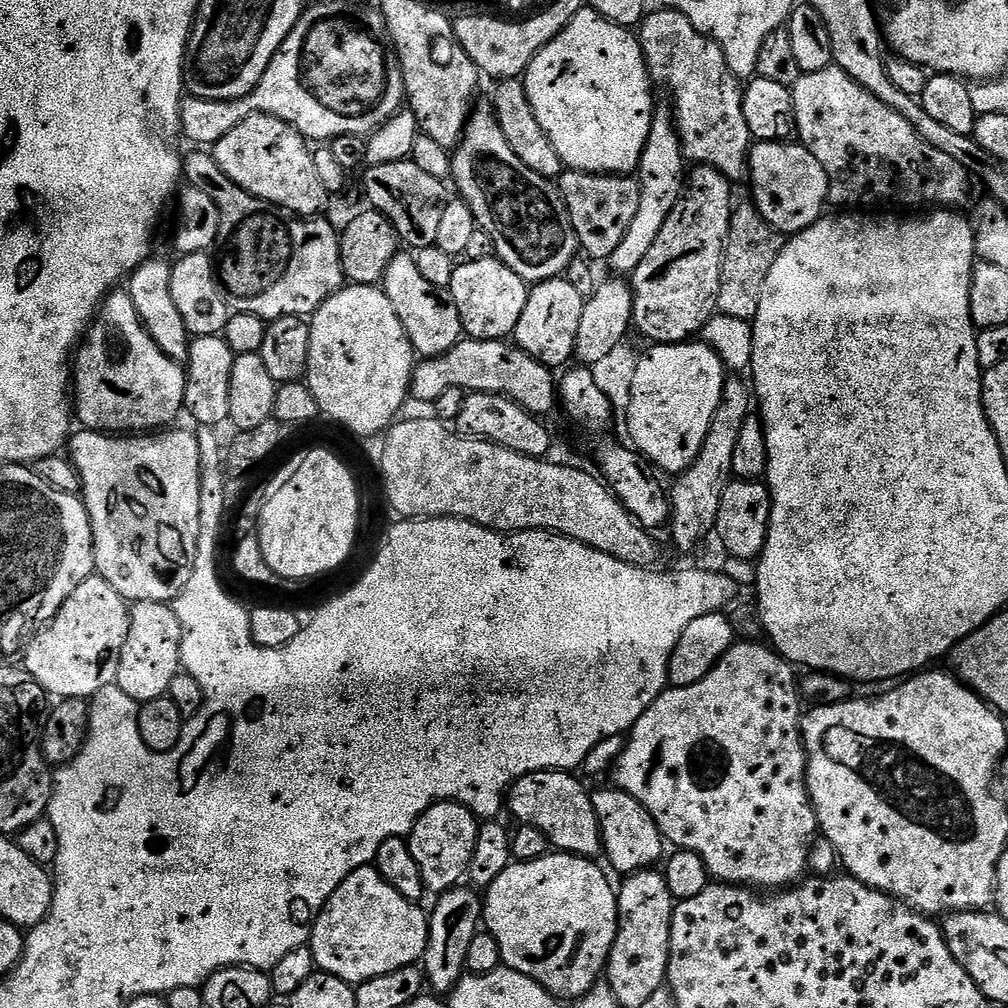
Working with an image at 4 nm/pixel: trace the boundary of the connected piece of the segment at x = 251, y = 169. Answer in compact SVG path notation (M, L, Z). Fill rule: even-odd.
M261 112L248 116L238 126L234 126L234 130L230 130L230 134L226 134L226 138L218 141L214 146L214 155L218 167L239 188L268 204L279 206L285 213L297 212L300 215L297 217L312 218L323 213L320 211L327 206L328 200L330 200L330 193L324 189L322 181L318 178L318 170L314 170L309 141L295 128L273 116L267 116Z

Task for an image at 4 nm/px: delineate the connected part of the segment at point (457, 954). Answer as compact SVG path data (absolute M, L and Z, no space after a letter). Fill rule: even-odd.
M457 886L439 893L435 900L436 905L430 908L428 918L428 945L424 951L422 971L427 987L433 993L448 994L466 974L470 941L482 924L482 896L471 886Z

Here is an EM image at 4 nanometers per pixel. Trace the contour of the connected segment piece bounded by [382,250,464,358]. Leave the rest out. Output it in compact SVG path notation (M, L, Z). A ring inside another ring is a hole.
M397 251L390 266L386 266L382 287L386 298L390 298L390 306L394 306L394 314L398 314L398 322L402 322L402 330L406 330L406 338L410 338L412 350L417 357L446 354L446 350L450 350L464 336L462 318L458 314L458 306L454 306L451 291L441 290L426 282L426 278L418 274L416 257L411 251Z

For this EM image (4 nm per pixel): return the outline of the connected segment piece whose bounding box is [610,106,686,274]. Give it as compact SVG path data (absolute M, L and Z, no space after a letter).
M657 107L652 113L652 125L650 126L650 138L646 138L646 146L642 150L642 158L638 169L638 179L642 190L642 202L638 202L638 215L634 222L630 222L630 230L626 230L626 238L622 238L622 246L614 250L610 257L613 273L631 274L646 258L650 246L654 246L654 238L662 226L666 226L666 218L674 210L674 206L684 195L686 187L686 157L683 148L680 147L680 135L676 132L676 121L671 107Z

